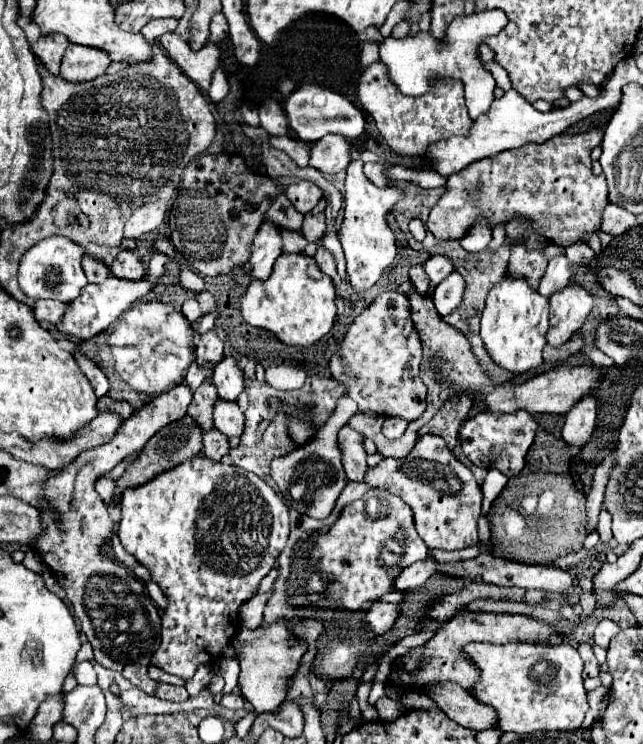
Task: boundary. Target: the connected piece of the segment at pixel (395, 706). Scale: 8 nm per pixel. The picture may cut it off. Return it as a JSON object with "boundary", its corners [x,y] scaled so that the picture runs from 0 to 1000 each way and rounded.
{"boundary":[[[593,935],[586,941],[583,952],[586,952],[593,968],[617,968],[621,962],[627,962],[633,957],[617,941],[605,941],[605,935]]]}

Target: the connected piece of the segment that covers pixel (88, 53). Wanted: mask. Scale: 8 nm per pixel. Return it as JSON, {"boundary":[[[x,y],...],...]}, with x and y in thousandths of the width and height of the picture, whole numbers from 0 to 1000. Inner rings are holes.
{"boundary":[[[110,59],[101,67],[95,83],[95,102],[107,110],[129,110],[145,108],[163,99],[166,89],[173,86],[170,75],[151,65],[126,65],[126,59]]]}

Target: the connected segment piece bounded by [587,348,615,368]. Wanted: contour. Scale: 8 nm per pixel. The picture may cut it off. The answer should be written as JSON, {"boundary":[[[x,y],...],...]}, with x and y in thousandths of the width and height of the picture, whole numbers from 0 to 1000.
{"boundary":[[[928,468],[919,470],[913,478],[916,478],[916,481],[922,484],[922,489],[932,492],[932,495],[953,495],[953,492],[956,492],[956,487],[953,487],[944,476],[938,476],[935,470],[928,470]]]}

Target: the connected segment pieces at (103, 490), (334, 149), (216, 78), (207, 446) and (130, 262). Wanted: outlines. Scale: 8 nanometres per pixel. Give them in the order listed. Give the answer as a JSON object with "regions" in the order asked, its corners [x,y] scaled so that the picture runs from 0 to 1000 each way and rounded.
{"regions":[[[[154,642],[151,651],[148,651],[148,659],[151,664],[160,669],[160,675],[170,680],[176,672],[179,672],[179,648],[170,645],[170,642]]],[[[502,183],[487,194],[481,223],[499,228],[499,231],[530,231],[543,223],[546,204],[552,199],[552,191],[546,191],[540,183]]],[[[341,86],[337,94],[331,97],[328,118],[325,118],[322,129],[325,129],[325,134],[328,134],[331,140],[337,140],[337,137],[344,137],[353,126],[356,126],[356,110],[353,110],[353,102],[350,102],[350,97],[347,97],[347,89]]],[[[328,575],[316,583],[316,608],[328,618],[347,618],[356,610],[356,589],[350,589],[347,581],[337,581],[337,575]]],[[[188,336],[173,355],[173,366],[176,366],[176,371],[198,374],[198,376],[213,376],[213,374],[222,374],[222,368],[226,368],[226,363],[216,352],[216,344],[207,336]]]]}

